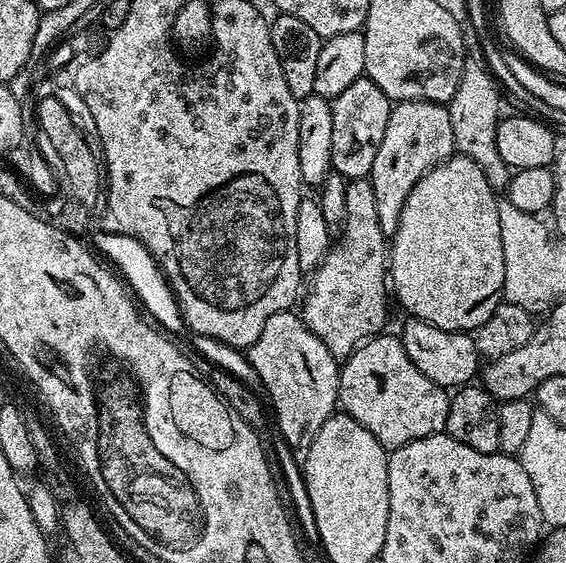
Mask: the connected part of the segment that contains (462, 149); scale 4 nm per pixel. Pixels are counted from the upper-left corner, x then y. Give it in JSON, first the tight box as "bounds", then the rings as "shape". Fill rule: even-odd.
{"bounds":[446,60,513,192],"shape":[[[468,60],[464,63],[462,80],[446,105],[450,112],[450,125],[454,127],[456,150],[470,160],[474,160],[478,168],[482,168],[492,190],[504,192],[511,183],[513,171],[502,160],[502,156],[498,156],[496,147],[496,126],[502,117],[500,98],[502,102],[501,87],[492,77],[487,65],[480,60],[477,62]]]}

